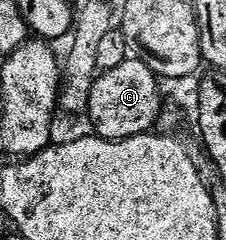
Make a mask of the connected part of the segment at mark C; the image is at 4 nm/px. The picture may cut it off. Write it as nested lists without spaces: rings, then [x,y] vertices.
[[[128,58],[114,70],[102,72],[95,79],[87,104],[94,133],[105,140],[127,140],[129,137],[148,133],[160,110],[159,80],[146,61]]]

